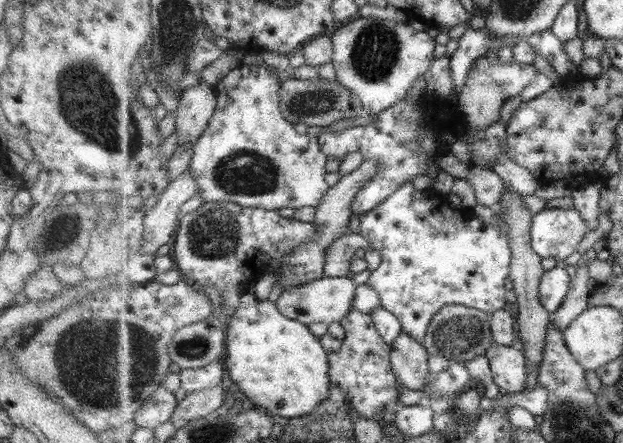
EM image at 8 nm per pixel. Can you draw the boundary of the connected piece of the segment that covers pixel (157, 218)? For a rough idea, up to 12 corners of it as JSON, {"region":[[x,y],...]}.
{"region":[[193,169],[171,181],[145,216],[141,253],[173,239],[181,207],[199,193]]}

